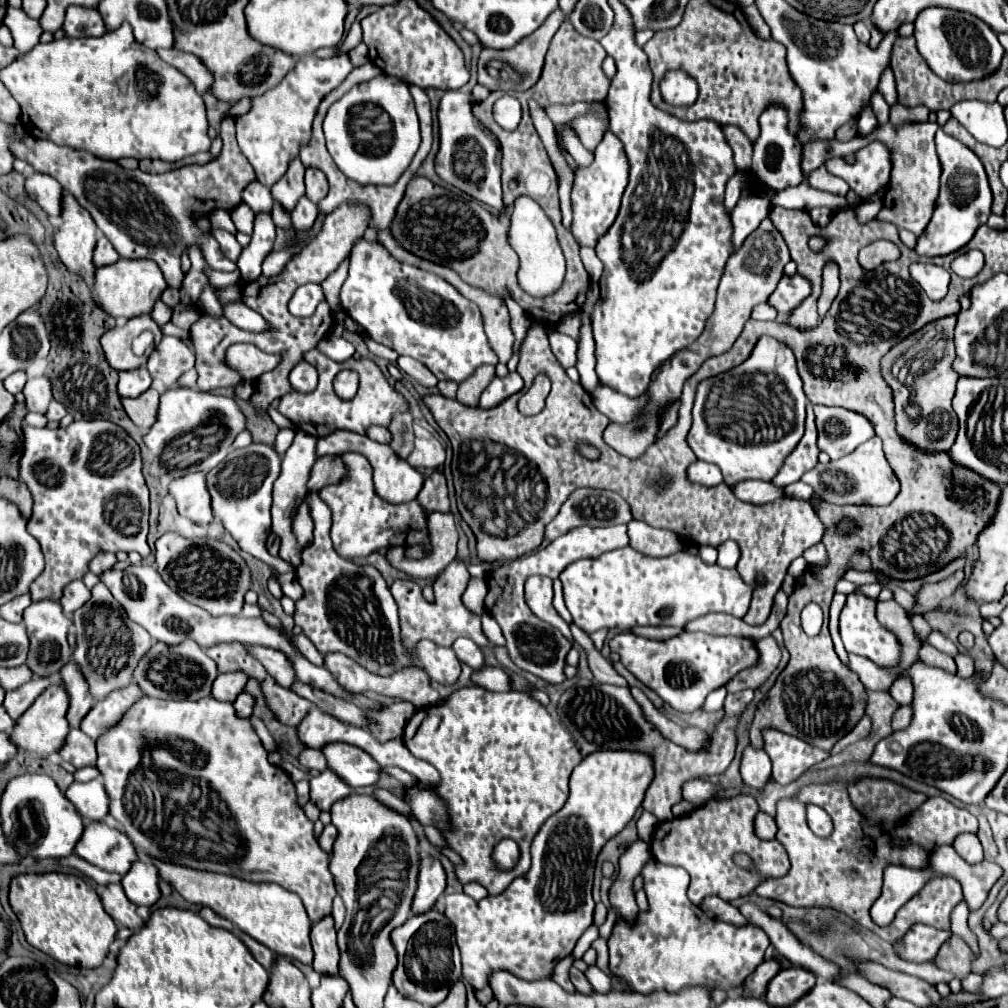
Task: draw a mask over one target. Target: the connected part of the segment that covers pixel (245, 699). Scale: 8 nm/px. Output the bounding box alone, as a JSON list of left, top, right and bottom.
[233,693,253,717]

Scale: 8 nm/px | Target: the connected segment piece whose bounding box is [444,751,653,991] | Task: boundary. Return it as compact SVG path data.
M597 751L587 755L573 771L569 781L569 799L565 807L551 815L531 843L531 869L527 875L515 879L507 891L493 897L487 895L481 901L469 899L465 893L447 895L445 917L455 927L455 941L461 951L463 979L473 989L483 989L495 971L509 971L511 975L527 981L547 979L557 961L567 957L577 939L593 923L593 873L595 859L603 845L615 837L635 815L637 807L643 803L645 789L653 779L653 763L643 753L631 751Z

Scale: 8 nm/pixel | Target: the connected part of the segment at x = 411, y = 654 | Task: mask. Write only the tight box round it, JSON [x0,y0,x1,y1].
[295,491,461,683]

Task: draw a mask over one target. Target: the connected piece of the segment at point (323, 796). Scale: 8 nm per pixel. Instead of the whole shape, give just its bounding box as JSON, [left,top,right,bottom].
[309,769,353,811]

